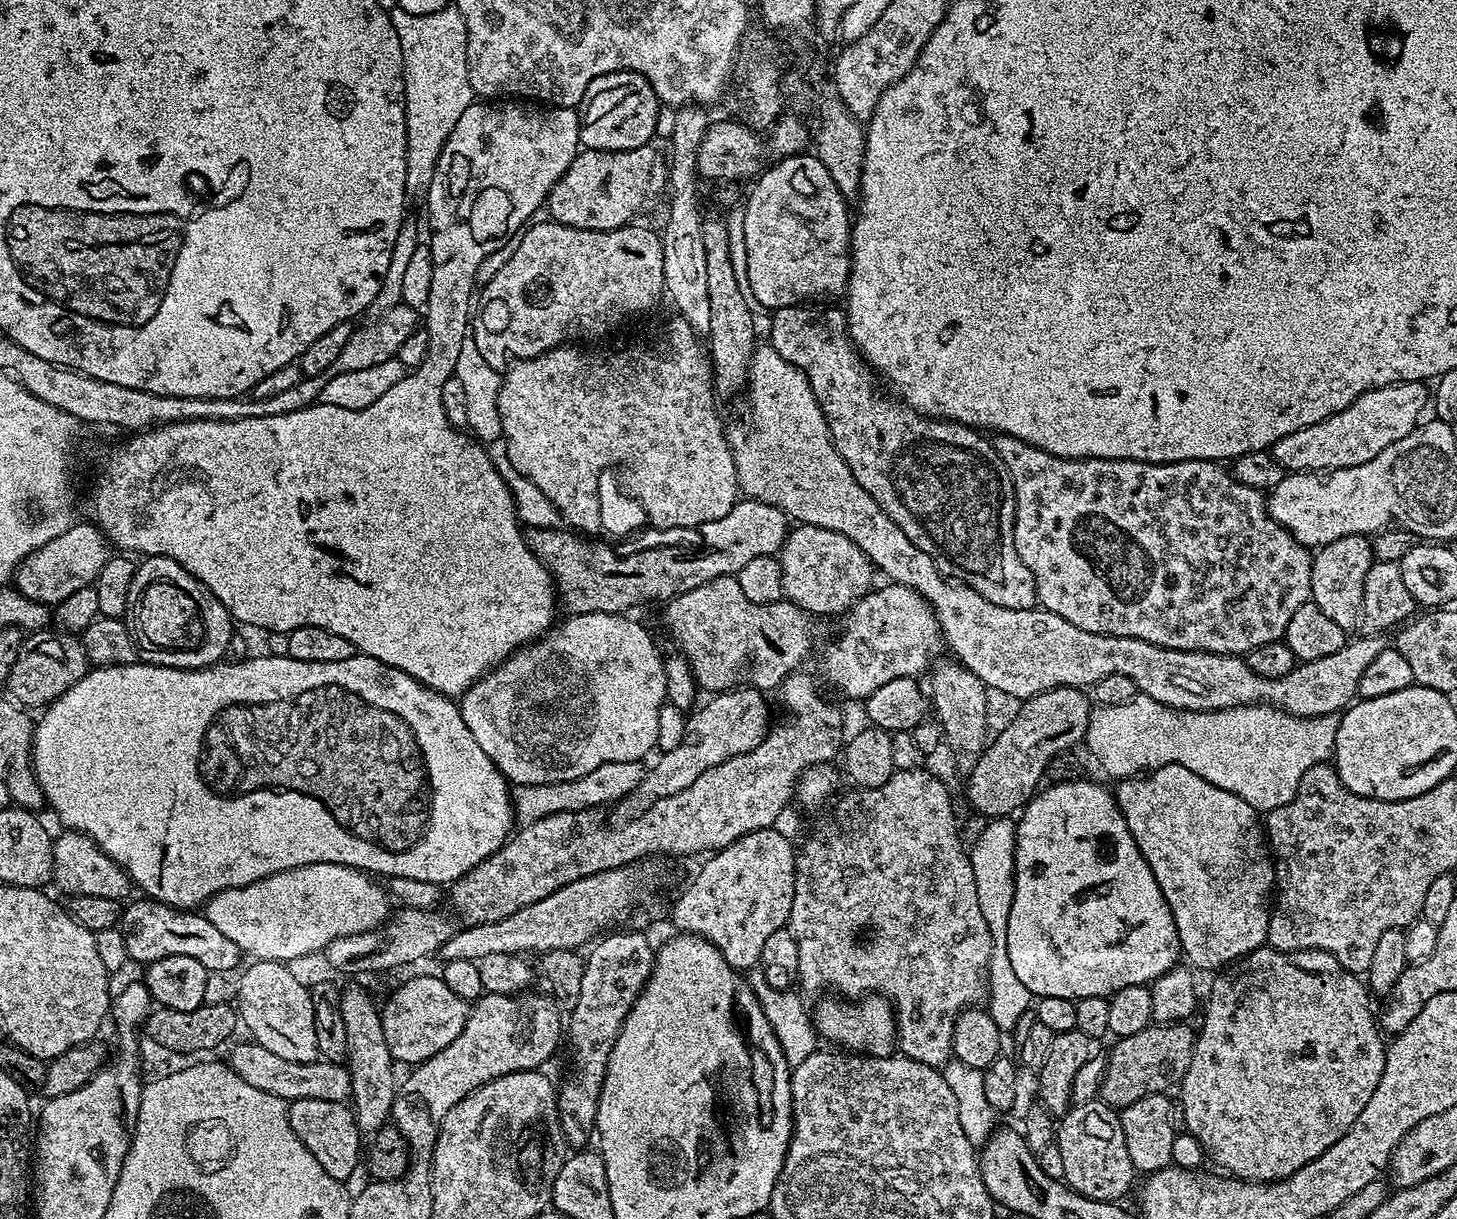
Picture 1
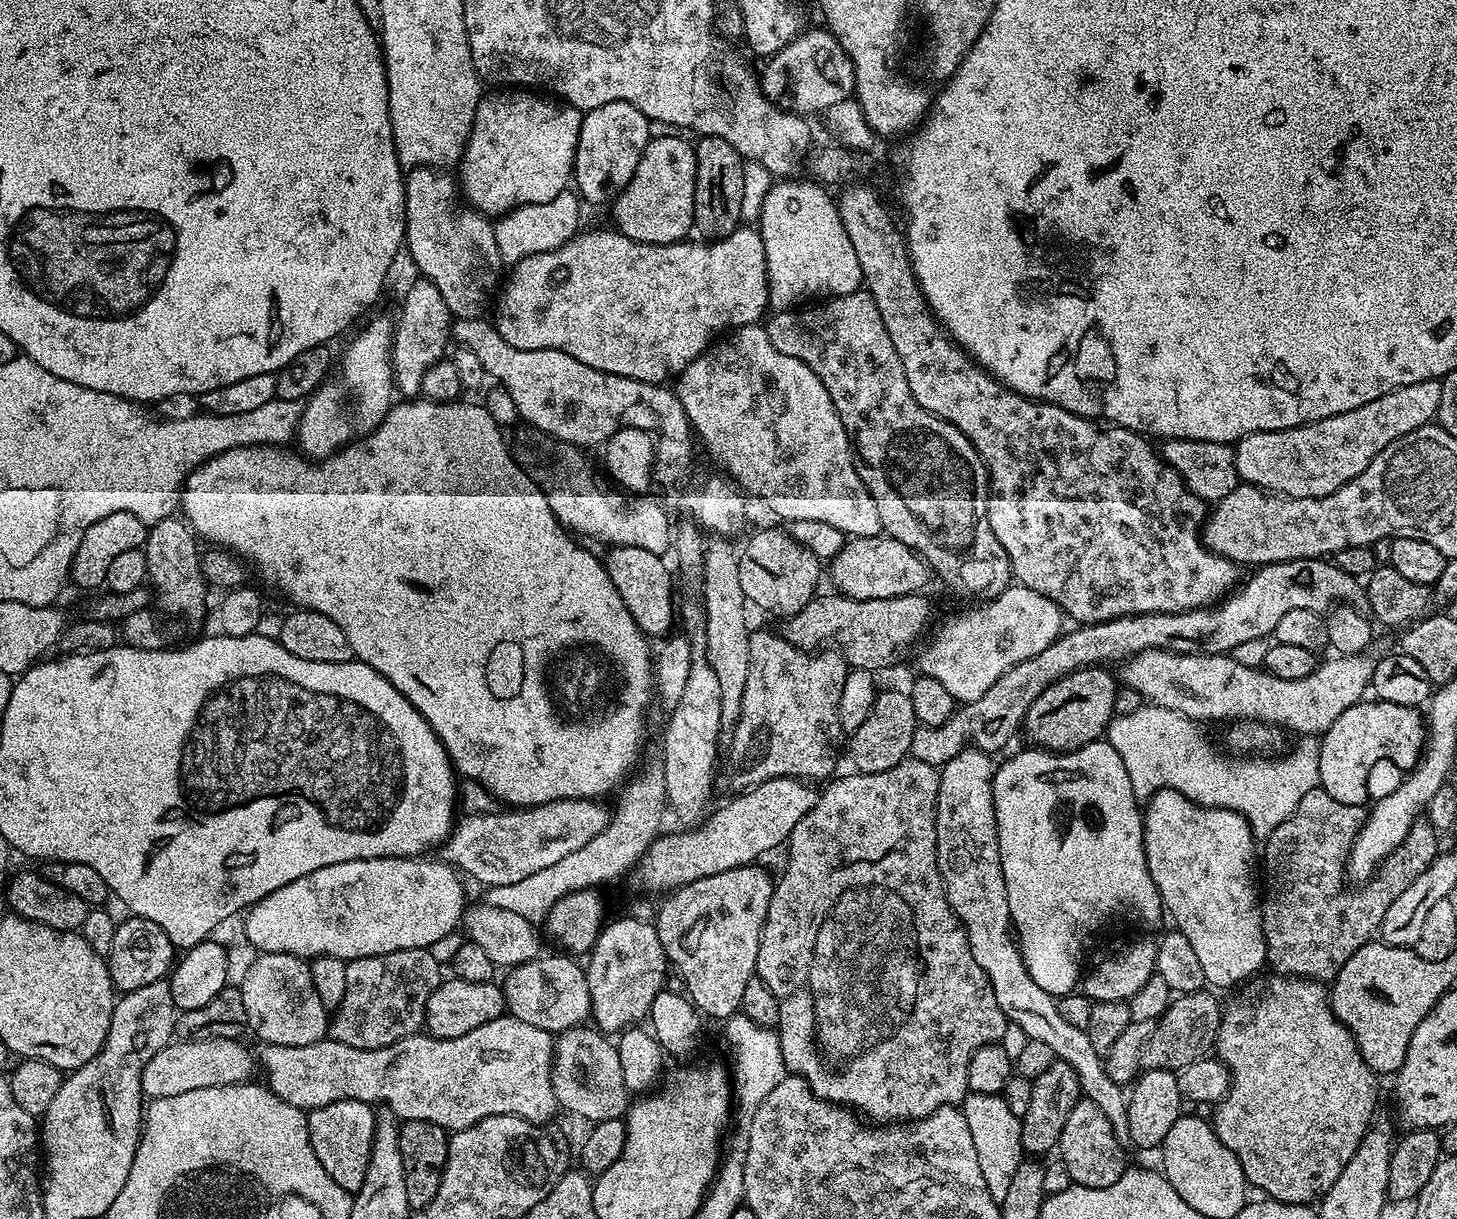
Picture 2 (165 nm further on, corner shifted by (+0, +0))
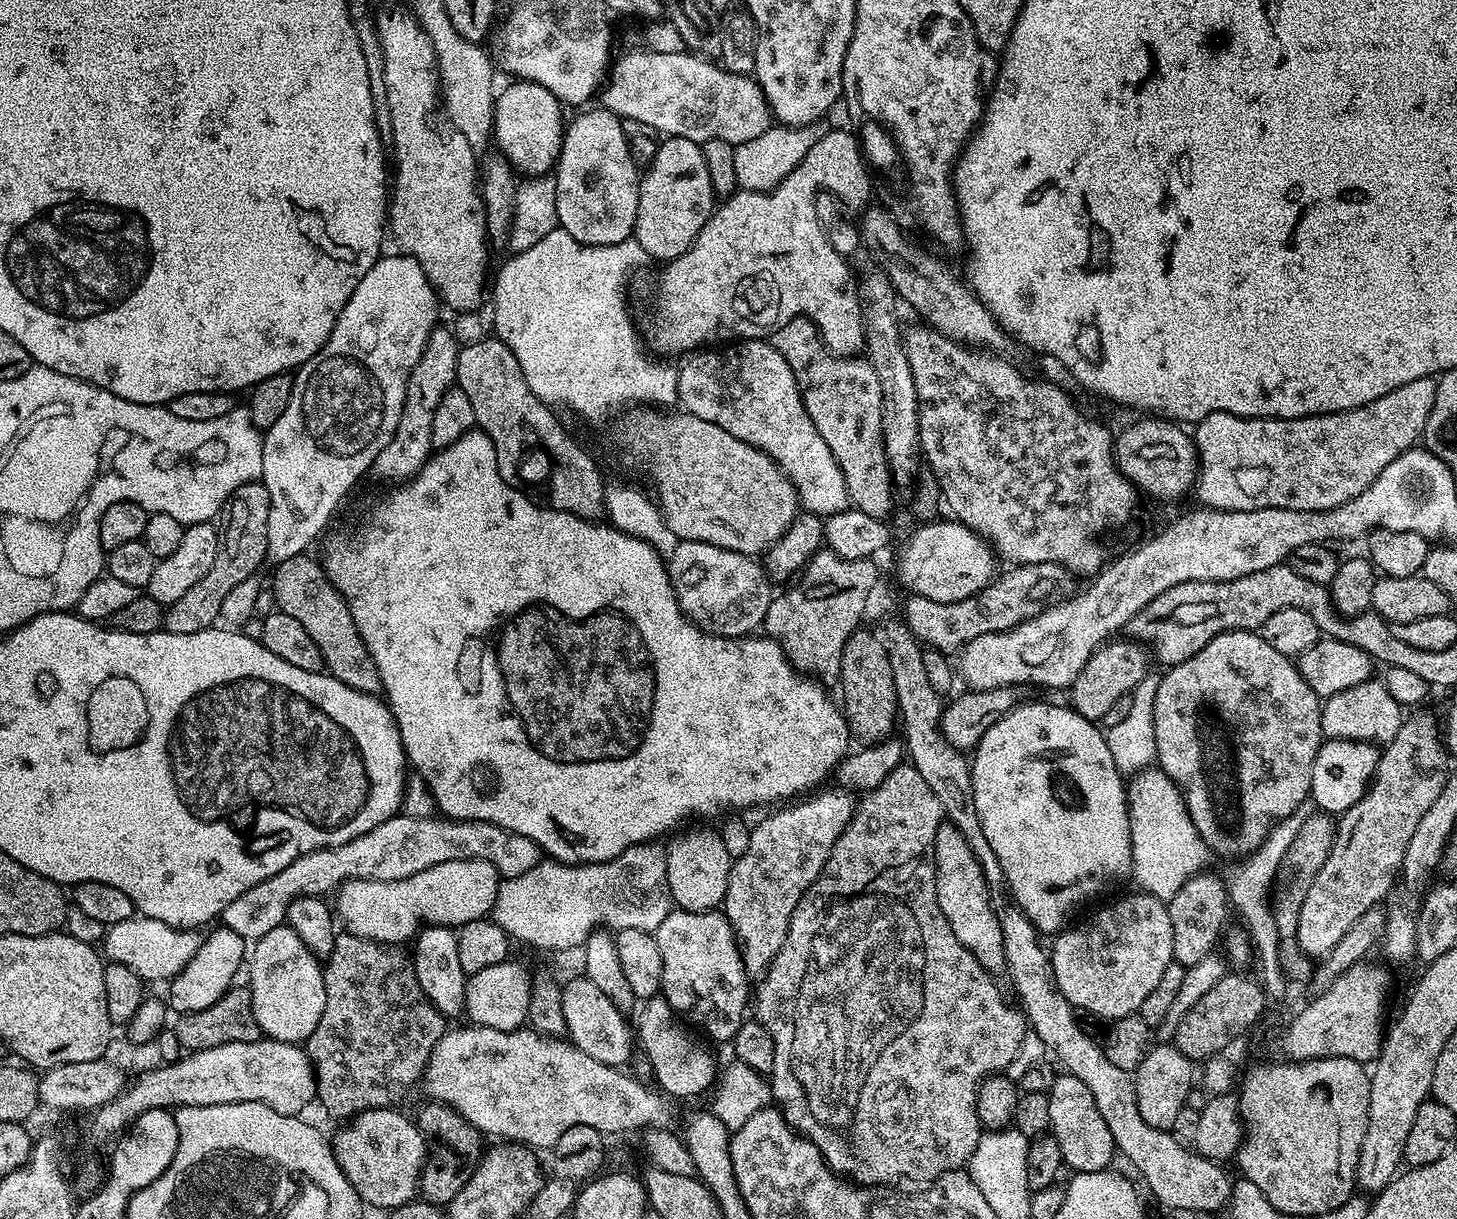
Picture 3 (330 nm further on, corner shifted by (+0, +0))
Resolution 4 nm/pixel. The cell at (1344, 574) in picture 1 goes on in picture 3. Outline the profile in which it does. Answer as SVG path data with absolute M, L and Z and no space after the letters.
M1373 678L1342 690L1342 694L1327 697L1320 710L1320 731L1329 740L1358 740L1362 744L1383 746L1398 734L1405 719L1405 709L1394 702L1383 679Z

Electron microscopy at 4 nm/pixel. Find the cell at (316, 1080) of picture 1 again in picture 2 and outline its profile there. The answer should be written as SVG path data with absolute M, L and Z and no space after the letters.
M180 1040L165 1046L146 1062L140 1079L141 1093L149 1101L158 1098L174 1098L174 1094L186 1094L189 1090L206 1090L206 1086L243 1084L253 1079L252 1071L258 1064L254 1052L240 1040Z

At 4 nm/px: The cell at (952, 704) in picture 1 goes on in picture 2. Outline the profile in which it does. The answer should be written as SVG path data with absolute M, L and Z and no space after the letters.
M969 746L954 758L950 758L950 762L946 762L943 768L939 769L940 785L936 799L936 861L940 878L944 881L944 893L970 942L970 954L974 954L974 962L978 962L978 966L982 966L982 970L990 978L994 998L998 998L998 1006L1002 1006L1009 1021L1022 1026L1022 1030L1026 1030L1029 1040L1037 1040L1043 1045L1050 1046L1055 1059L1065 1060L1070 1066L1070 1070L1074 1070L1074 1074L1078 1074L1083 1099L1094 1102L1094 1106L1098 1106L1098 1110L1102 1110L1102 1114L1106 1114L1106 1122L1110 1122L1116 1137L1121 1142L1127 1141L1130 1128L1128 1126L1128 1096L1125 1089L1106 1074L1103 1059L1098 1054L1098 1050L1094 1050L1087 1031L1066 1022L1059 1013L1057 1001L1046 990L1042 990L1042 986L1038 986L1034 982L1034 978L1030 978L1024 960L1020 957L1020 950L1014 939L1012 915L1006 898L1006 882L1002 874L1002 862L998 850L998 826L996 825L994 794L992 793L994 771L992 760L993 757L989 753L982 752L975 746Z

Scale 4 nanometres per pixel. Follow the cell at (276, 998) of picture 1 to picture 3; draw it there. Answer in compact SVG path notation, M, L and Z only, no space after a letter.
M287 926L270 930L270 934L251 945L250 955L246 960L246 976L247 972L246 984L252 989L254 1018L258 1018L261 1033L267 1039L287 1044L307 1042L310 1034L314 1034L314 1026L318 1026L318 1018L322 1018L322 1010L326 1010L326 986L321 961L309 950L306 942L302 942L296 931Z

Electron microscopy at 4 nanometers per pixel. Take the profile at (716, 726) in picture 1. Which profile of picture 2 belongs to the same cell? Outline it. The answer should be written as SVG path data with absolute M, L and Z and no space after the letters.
M599 799L555 800L537 808L465 815L443 843L443 859L461 873L469 872L483 886L510 886L510 882L554 866L566 854L574 854L574 850L586 846L590 838L598 838L610 819L609 809L600 804L603 803Z

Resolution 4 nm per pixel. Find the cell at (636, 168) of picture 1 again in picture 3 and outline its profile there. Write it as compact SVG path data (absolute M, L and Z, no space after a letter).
M669 136L661 139L652 163L643 169L640 177L634 237L653 261L673 260L692 248L717 204L703 147L690 142L690 138Z

